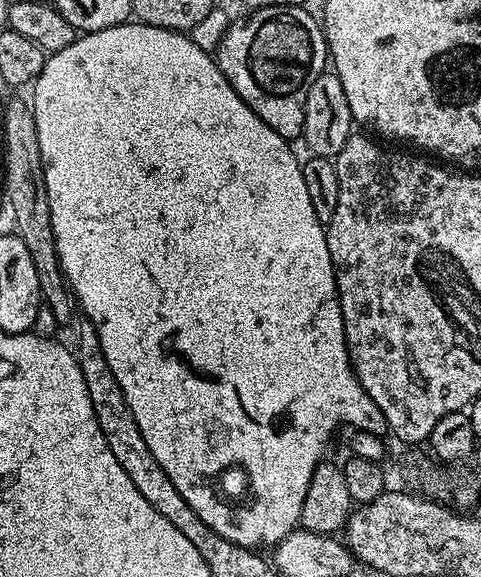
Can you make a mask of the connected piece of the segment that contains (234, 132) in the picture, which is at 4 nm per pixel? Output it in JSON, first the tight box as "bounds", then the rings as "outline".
{"bounds":[30,23,388,551],"outline":[[[125,23],[125,24],[122,24],[122,25],[115,25],[115,26],[114,26],[114,27],[106,27],[106,28],[105,28],[105,29],[103,29],[103,30],[102,30],[102,31],[94,31],[94,32],[93,32],[93,33],[85,33],[85,34],[83,34],[83,35],[80,35],[80,36],[77,36],[77,39],[76,39],[76,41],[75,41],[75,42],[74,42],[74,43],[70,43],[70,47],[65,47],[65,48],[64,48],[64,49],[63,49],[63,50],[62,50],[62,51],[58,51],[58,52],[57,52],[57,53],[53,53],[53,54],[51,54],[51,56],[49,56],[49,57],[48,57],[48,58],[47,58],[47,60],[45,60],[45,63],[44,63],[44,66],[43,66],[43,67],[42,67],[42,71],[41,71],[41,72],[40,72],[40,74],[38,74],[38,76],[37,76],[37,77],[36,77],[36,80],[35,80],[35,82],[34,82],[34,84],[33,84],[33,85],[32,85],[32,86],[31,86],[31,89],[30,89],[30,92],[32,92],[32,97],[31,97],[31,96],[30,96],[30,104],[31,104],[31,107],[32,107],[32,114],[33,114],[33,115],[34,115],[34,123],[35,123],[35,124],[36,124],[36,126],[37,126],[37,127],[38,127],[38,147],[39,147],[39,148],[40,148],[40,150],[41,150],[41,151],[42,151],[42,167],[43,167],[43,168],[44,168],[44,178],[45,178],[45,179],[46,179],[46,195],[47,195],[47,196],[48,196],[48,198],[49,198],[49,199],[50,199],[50,223],[51,223],[51,224],[52,224],[52,226],[53,226],[53,227],[54,227],[54,239],[55,239],[55,240],[56,240],[56,254],[57,254],[57,255],[58,255],[58,259],[59,259],[59,260],[60,260],[60,269],[61,269],[61,271],[63,271],[63,272],[64,272],[64,280],[65,280],[65,281],[67,281],[67,283],[68,283],[68,288],[69,288],[69,290],[70,290],[70,292],[71,292],[71,294],[72,294],[72,296],[73,296],[73,298],[75,298],[75,300],[76,300],[76,301],[77,301],[77,302],[78,302],[78,309],[79,309],[79,312],[80,312],[80,313],[81,313],[81,314],[83,314],[83,316],[86,316],[86,317],[88,317],[88,318],[89,318],[89,319],[90,319],[90,322],[91,322],[91,323],[94,323],[94,328],[95,328],[95,330],[96,330],[96,332],[97,332],[97,335],[98,335],[98,339],[100,339],[100,340],[101,340],[101,347],[102,347],[102,352],[103,352],[103,354],[104,354],[104,355],[105,355],[105,357],[106,357],[106,361],[107,361],[107,362],[108,362],[108,363],[109,363],[109,365],[110,365],[110,369],[111,369],[111,371],[114,371],[114,376],[115,376],[115,378],[116,378],[116,379],[118,379],[118,386],[120,386],[120,387],[122,387],[122,394],[123,394],[123,395],[125,395],[125,399],[126,399],[126,403],[128,403],[128,404],[129,404],[129,407],[130,407],[130,415],[134,415],[134,420],[135,420],[135,422],[136,422],[136,423],[138,423],[138,430],[140,430],[140,431],[142,431],[142,436],[143,436],[143,438],[144,438],[144,439],[146,439],[146,444],[147,444],[147,446],[148,446],[148,447],[150,447],[150,452],[151,452],[151,454],[153,454],[153,455],[154,455],[154,458],[156,458],[156,459],[157,459],[157,461],[158,461],[158,463],[160,463],[160,464],[161,464],[161,467],[162,467],[162,471],[164,471],[164,472],[165,472],[165,473],[166,473],[166,475],[168,475],[168,476],[169,476],[169,479],[170,479],[170,481],[171,481],[171,483],[174,483],[174,487],[176,487],[176,488],[177,488],[177,489],[178,489],[178,494],[179,494],[179,495],[182,495],[182,498],[183,498],[183,499],[184,499],[184,500],[185,500],[185,501],[186,501],[186,503],[188,503],[188,504],[189,504],[189,505],[190,505],[190,507],[192,507],[192,508],[193,508],[193,509],[194,509],[194,511],[196,511],[196,512],[197,512],[197,513],[198,513],[198,518],[199,518],[199,519],[202,519],[202,522],[204,522],[204,523],[206,523],[206,526],[208,526],[208,527],[210,527],[210,528],[212,528],[212,529],[213,529],[213,530],[214,530],[214,531],[216,531],[216,532],[217,532],[217,533],[218,533],[218,535],[220,535],[220,536],[221,536],[221,537],[222,537],[222,538],[224,538],[224,539],[228,539],[228,540],[230,540],[230,542],[231,542],[231,543],[234,543],[234,544],[240,544],[240,545],[241,545],[241,546],[242,546],[242,547],[244,547],[244,548],[248,548],[248,549],[253,549],[253,550],[257,550],[257,551],[260,551],[260,550],[263,550],[263,548],[262,548],[262,547],[263,547],[263,545],[268,545],[268,547],[275,547],[275,546],[276,546],[276,545],[277,545],[277,544],[278,544],[278,543],[279,543],[279,542],[280,542],[280,541],[281,541],[281,540],[282,540],[282,539],[286,539],[286,535],[290,535],[290,534],[291,534],[291,533],[292,533],[292,531],[293,531],[293,529],[295,529],[295,528],[297,528],[297,526],[299,526],[299,523],[300,523],[300,516],[301,516],[301,515],[302,515],[302,499],[306,499],[306,487],[310,487],[310,475],[314,475],[314,467],[318,467],[318,466],[319,466],[319,465],[320,465],[320,463],[321,463],[321,461],[323,461],[323,460],[325,460],[325,457],[326,457],[326,454],[327,454],[327,453],[324,453],[324,452],[326,452],[326,451],[327,451],[327,449],[328,449],[328,440],[330,440],[330,439],[331,439],[331,437],[332,437],[332,432],[334,432],[334,431],[335,431],[335,429],[336,429],[336,428],[338,428],[338,427],[339,427],[339,425],[340,425],[340,423],[342,423],[342,424],[344,424],[344,425],[353,425],[353,426],[352,426],[352,427],[351,427],[351,428],[352,428],[352,429],[353,429],[353,430],[356,430],[356,431],[363,431],[363,432],[365,432],[365,433],[378,433],[378,434],[381,434],[381,435],[384,435],[384,434],[387,434],[387,433],[388,433],[388,424],[387,424],[387,423],[386,423],[386,415],[382,415],[382,411],[381,411],[381,410],[380,410],[380,408],[379,408],[379,407],[378,407],[378,403],[374,403],[374,399],[370,399],[370,398],[369,398],[369,397],[367,397],[367,395],[366,395],[366,391],[365,391],[365,390],[364,390],[364,388],[362,388],[362,386],[360,386],[360,380],[359,380],[359,379],[358,379],[358,378],[357,378],[357,377],[356,377],[356,372],[355,372],[355,371],[353,371],[353,370],[352,370],[352,361],[351,361],[351,359],[350,359],[350,358],[349,358],[349,357],[348,357],[348,344],[347,344],[347,343],[346,343],[346,335],[345,335],[345,334],[344,334],[344,320],[343,320],[343,319],[342,319],[342,311],[341,311],[341,310],[340,310],[340,296],[338,296],[338,295],[337,295],[337,294],[336,294],[336,272],[335,272],[335,271],[334,271],[334,267],[333,267],[333,266],[332,266],[332,260],[331,260],[331,259],[330,259],[330,251],[329,251],[329,250],[328,250],[328,235],[327,235],[327,232],[326,232],[326,225],[325,225],[325,222],[322,222],[322,221],[320,221],[320,220],[319,220],[319,219],[318,219],[318,215],[314,215],[314,206],[312,206],[312,205],[311,205],[311,203],[310,203],[310,194],[308,194],[308,193],[307,193],[307,192],[306,192],[306,182],[304,182],[304,180],[303,180],[303,179],[302,179],[302,171],[301,171],[301,170],[300,170],[300,167],[301,167],[301,164],[302,164],[302,161],[301,161],[301,158],[299,158],[299,159],[298,159],[298,158],[296,158],[296,157],[295,157],[295,155],[294,155],[294,154],[292,154],[292,149],[291,149],[291,147],[290,147],[290,146],[288,146],[288,145],[291,145],[291,144],[289,144],[289,142],[288,142],[288,141],[287,141],[287,140],[285,140],[285,138],[283,138],[283,137],[279,137],[279,136],[278,136],[278,135],[277,135],[277,133],[276,133],[276,132],[275,132],[275,131],[273,131],[273,129],[271,129],[271,127],[269,127],[269,126],[268,126],[268,124],[266,124],[266,123],[265,123],[265,122],[264,122],[264,121],[263,121],[263,119],[261,119],[261,118],[260,118],[260,117],[259,117],[259,116],[258,116],[258,115],[257,115],[257,114],[256,114],[256,112],[254,112],[254,110],[252,110],[252,109],[251,109],[251,107],[250,107],[250,106],[249,106],[249,105],[248,105],[248,104],[247,104],[247,103],[245,103],[245,101],[244,101],[244,100],[243,100],[243,99],[241,99],[241,97],[240,97],[240,96],[239,96],[239,95],[238,95],[238,91],[234,91],[234,87],[233,87],[233,86],[232,86],[232,85],[231,85],[231,84],[230,84],[230,82],[229,82],[229,81],[228,81],[228,80],[227,80],[227,79],[226,79],[226,75],[222,75],[222,71],[221,71],[221,70],[220,70],[220,67],[219,67],[219,65],[217,65],[217,63],[216,63],[216,58],[215,58],[215,56],[213,56],[213,54],[212,54],[212,53],[211,53],[211,52],[209,52],[209,53],[207,53],[207,51],[206,51],[206,50],[204,50],[204,49],[203,49],[203,47],[202,47],[202,46],[200,46],[200,45],[199,45],[199,43],[198,43],[198,42],[196,42],[196,41],[191,41],[191,39],[190,39],[190,38],[191,38],[191,36],[188,36],[188,35],[185,35],[185,34],[182,34],[182,33],[176,33],[176,32],[175,32],[175,31],[174,31],[174,30],[173,30],[173,29],[163,29],[163,28],[162,28],[162,27],[154,27],[154,26],[153,26],[153,25],[146,25],[146,24],[143,24],[143,23]]]}

